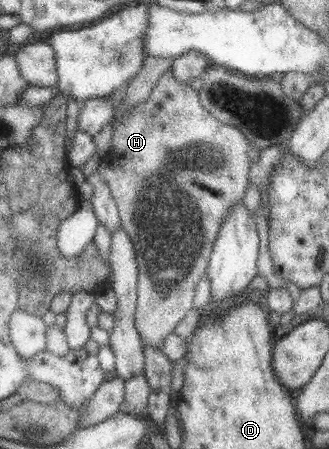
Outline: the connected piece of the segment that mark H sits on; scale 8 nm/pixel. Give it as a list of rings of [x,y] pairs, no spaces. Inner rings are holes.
[[[170,71],[166,72],[156,82],[148,99],[144,100],[142,104],[134,106],[134,108],[122,118],[122,122],[115,122],[114,126],[113,147],[109,154],[101,159],[100,166],[96,171],[101,174],[101,178],[110,182],[109,185],[118,204],[122,218],[122,228],[132,241],[132,244],[134,244],[138,270],[140,270],[137,278],[136,327],[141,335],[142,344],[146,347],[150,346],[152,349],[161,349],[161,346],[165,344],[169,334],[174,333],[174,328],[178,326],[178,323],[193,308],[195,290],[203,274],[207,272],[209,258],[213,251],[213,244],[218,231],[222,227],[222,220],[228,216],[230,206],[234,206],[236,202],[242,201],[249,182],[249,170],[252,166],[248,155],[252,145],[250,145],[250,142],[248,142],[248,139],[246,139],[246,136],[242,134],[240,129],[230,126],[230,124],[220,123],[209,111],[206,111],[200,103],[197,90],[192,89],[188,84],[178,82]]]

